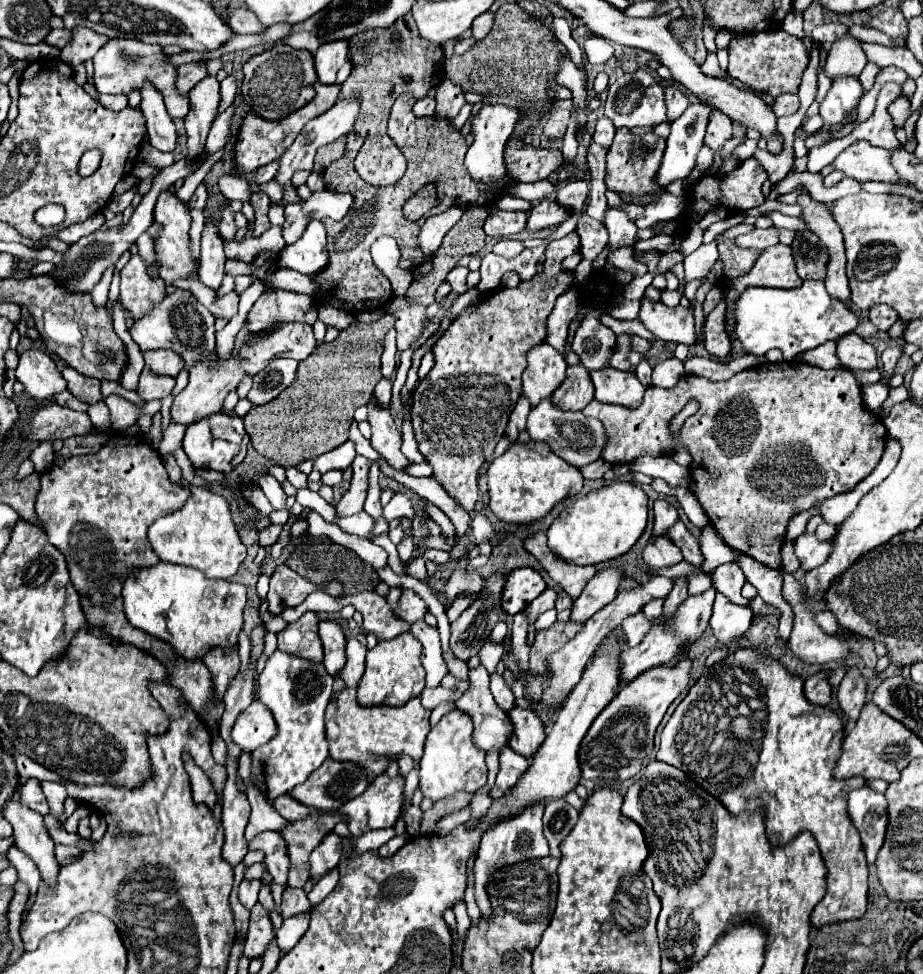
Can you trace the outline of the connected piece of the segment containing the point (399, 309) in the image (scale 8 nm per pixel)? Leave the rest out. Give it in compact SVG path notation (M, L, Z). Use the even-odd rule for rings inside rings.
M392 296L384 306L386 312L392 312L396 318L396 332L398 332L398 350L410 348L414 338L420 334L422 326L428 322L424 318L426 308L420 304L408 304L398 296Z

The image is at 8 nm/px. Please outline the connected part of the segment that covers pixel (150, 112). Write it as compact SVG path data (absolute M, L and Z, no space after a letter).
M148 82L140 90L142 94L142 114L146 118L146 128L150 134L150 146L160 152L174 152L176 148L176 128L172 118L168 116L162 96Z

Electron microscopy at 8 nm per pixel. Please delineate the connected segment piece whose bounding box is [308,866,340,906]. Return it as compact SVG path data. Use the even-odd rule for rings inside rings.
M338 866L334 868L334 870L330 870L326 876L322 876L318 882L316 882L316 886L312 888L312 892L308 894L308 900L310 900L310 904L312 906L318 906L332 890L334 890L334 886L338 884Z

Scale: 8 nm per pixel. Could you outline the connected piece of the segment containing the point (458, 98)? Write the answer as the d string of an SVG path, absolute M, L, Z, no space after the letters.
M448 78L442 80L434 90L436 90L436 96L434 96L434 98L436 98L436 102L438 102L436 114L440 114L440 116L454 118L454 116L460 112L462 104L466 104L462 88L456 86L456 84L452 84Z

